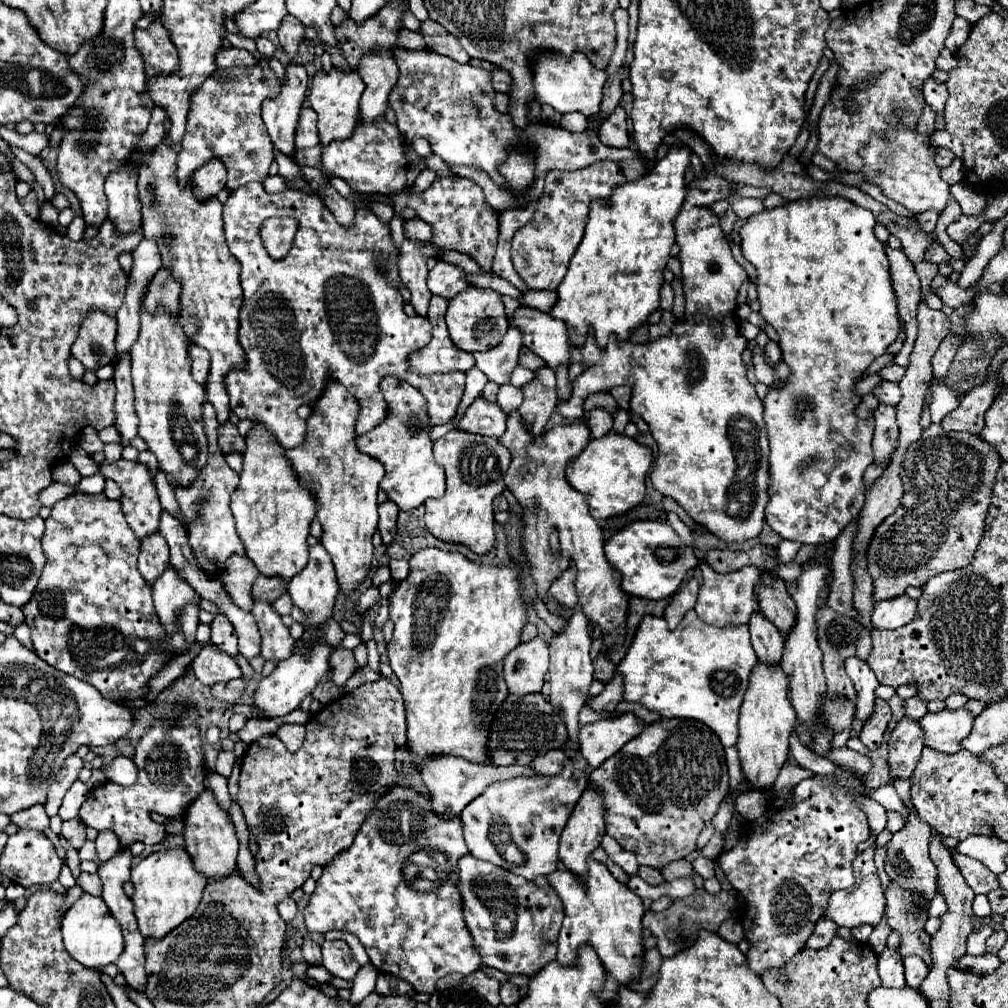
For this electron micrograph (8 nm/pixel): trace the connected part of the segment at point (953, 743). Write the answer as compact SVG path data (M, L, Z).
M964 707L954 711L942 709L938 713L926 713L920 719L926 745L942 753L958 753L962 749L962 739L970 735L972 723L974 715Z

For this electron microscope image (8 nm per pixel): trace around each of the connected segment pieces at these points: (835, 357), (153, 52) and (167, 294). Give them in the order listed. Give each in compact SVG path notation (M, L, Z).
M814 197L814 199L802 199L792 201L784 207L776 209L764 209L762 213L748 219L748 223L740 229L740 247L742 255L756 267L758 275L758 301L760 301L760 313L750 313L746 321L752 325L762 325L764 319L776 329L778 333L778 345L782 351L782 361L790 367L790 377L782 381L780 387L770 387L768 395L764 397L764 423L768 431L770 441L770 503L766 505L766 523L776 531L782 539L788 541L800 541L800 543L812 543L812 545L824 545L834 541L852 521L860 517L860 511L866 501L866 487L864 487L864 471L874 461L872 453L872 435L874 435L874 417L862 419L856 415L856 407L860 405L862 397L856 393L856 383L866 373L870 363L886 353L886 347L898 337L898 313L896 313L896 297L892 291L892 281L888 273L888 257L884 253L884 245L874 235L876 219L868 209L860 209L848 199L842 197Z
M154 21L148 29L136 29L134 43L144 59L146 77L168 75L176 71L176 49L160 21Z
M160 267L144 295L144 309L154 313L156 309L164 307L172 317L176 317L176 313L180 313L180 289L182 283L174 279L172 271L168 267Z

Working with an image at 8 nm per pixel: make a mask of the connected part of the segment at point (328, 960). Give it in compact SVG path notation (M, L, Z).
M324 941L322 945L322 965L340 979L352 981L360 969L358 961L354 961L354 957L350 955L350 949L344 941Z

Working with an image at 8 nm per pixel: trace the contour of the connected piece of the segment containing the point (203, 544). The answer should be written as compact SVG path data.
M210 449L208 457L208 465L200 471L200 477L190 487L176 487L174 493L188 523L188 539L200 569L212 577L218 577L224 569L224 561L234 553L244 555L244 547L240 547L240 537L234 527L234 515L230 511L230 495L238 485L238 477L228 467L228 463L222 463L220 451Z

